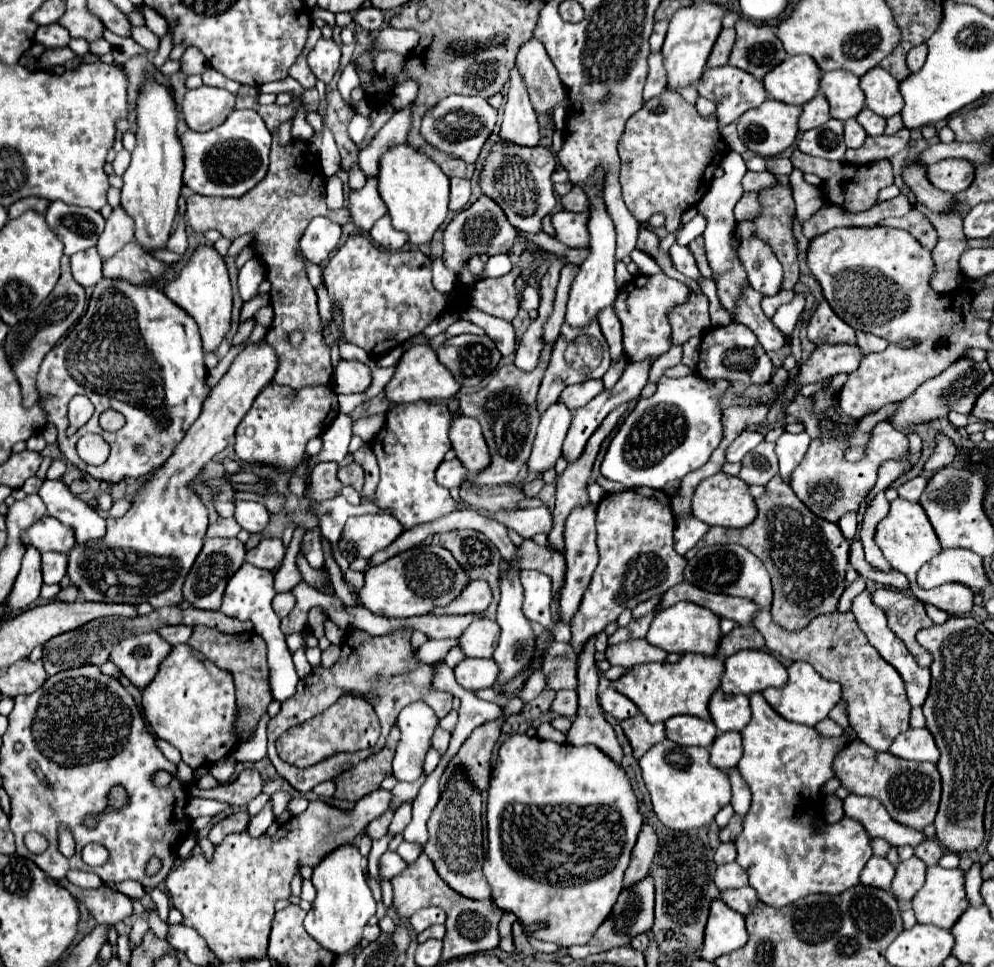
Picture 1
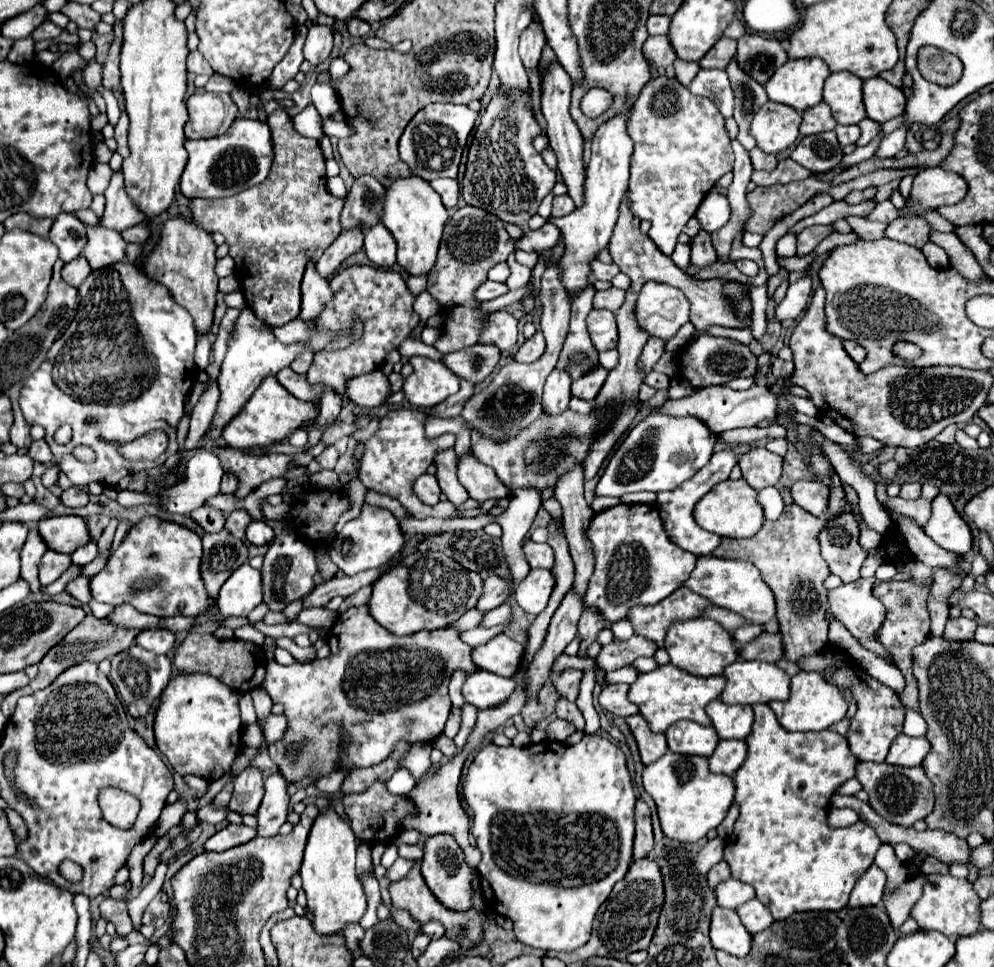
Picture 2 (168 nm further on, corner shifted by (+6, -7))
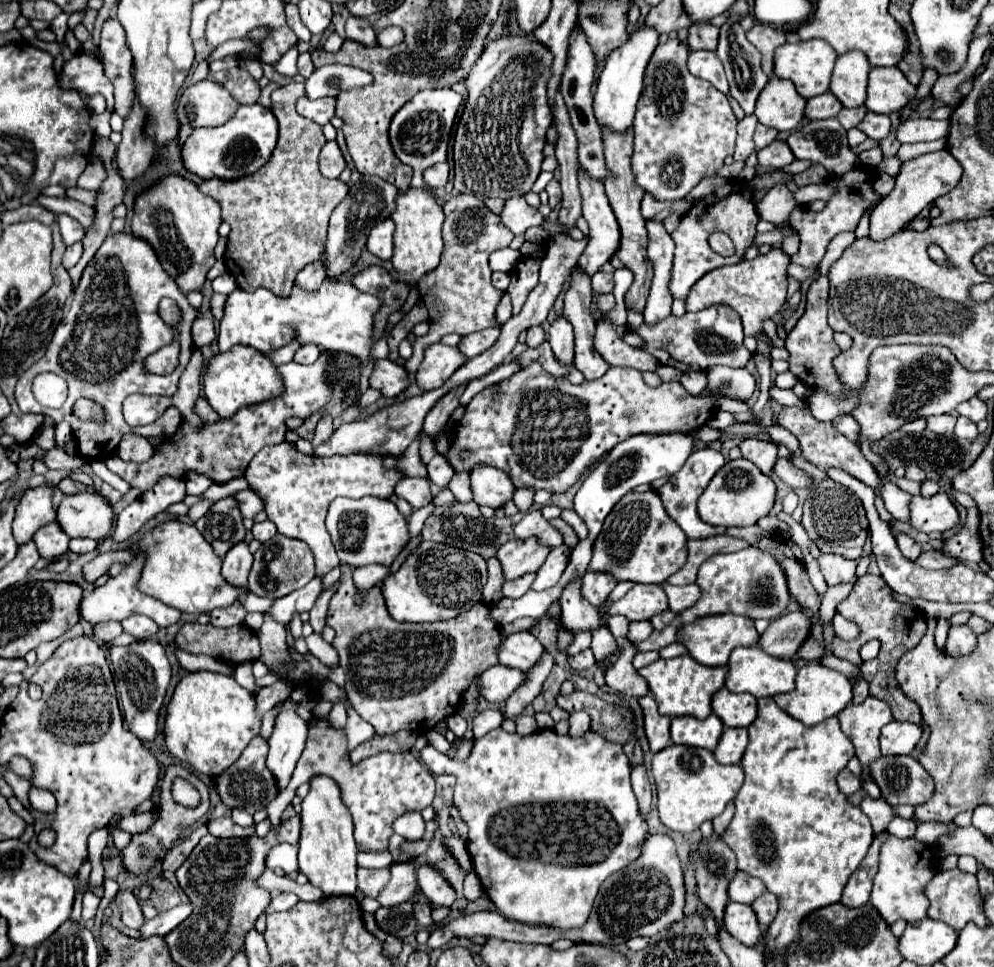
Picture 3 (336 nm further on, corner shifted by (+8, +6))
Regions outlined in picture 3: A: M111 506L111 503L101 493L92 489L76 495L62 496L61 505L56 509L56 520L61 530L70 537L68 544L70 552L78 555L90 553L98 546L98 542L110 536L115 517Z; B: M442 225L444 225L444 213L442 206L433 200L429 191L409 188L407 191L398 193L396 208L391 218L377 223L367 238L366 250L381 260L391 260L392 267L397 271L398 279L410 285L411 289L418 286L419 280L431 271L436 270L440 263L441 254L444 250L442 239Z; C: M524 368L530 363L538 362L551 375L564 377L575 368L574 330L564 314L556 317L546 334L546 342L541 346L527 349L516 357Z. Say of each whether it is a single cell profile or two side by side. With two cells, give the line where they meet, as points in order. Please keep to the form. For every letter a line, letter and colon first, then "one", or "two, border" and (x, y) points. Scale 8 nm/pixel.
A: two, border (70, 538), (88, 537), (93, 538), (97, 542)
B: two, border (390, 218), (395, 226), (391, 259)
C: two, border (546, 342), (549, 343), (553, 355), (562, 364), (567, 364), (570, 361), (573, 362)

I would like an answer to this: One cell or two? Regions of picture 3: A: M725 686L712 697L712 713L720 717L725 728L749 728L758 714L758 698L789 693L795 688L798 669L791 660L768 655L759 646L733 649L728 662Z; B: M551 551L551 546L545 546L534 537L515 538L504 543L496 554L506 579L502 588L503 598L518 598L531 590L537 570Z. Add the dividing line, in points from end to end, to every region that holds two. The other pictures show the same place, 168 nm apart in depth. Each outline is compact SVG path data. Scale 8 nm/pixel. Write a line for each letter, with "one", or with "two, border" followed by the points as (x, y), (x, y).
A: two, border (723, 686), (726, 686), (733, 692), (749, 692), (757, 698)
B: two, border (535, 573), (526, 572), (511, 580), (506, 580)

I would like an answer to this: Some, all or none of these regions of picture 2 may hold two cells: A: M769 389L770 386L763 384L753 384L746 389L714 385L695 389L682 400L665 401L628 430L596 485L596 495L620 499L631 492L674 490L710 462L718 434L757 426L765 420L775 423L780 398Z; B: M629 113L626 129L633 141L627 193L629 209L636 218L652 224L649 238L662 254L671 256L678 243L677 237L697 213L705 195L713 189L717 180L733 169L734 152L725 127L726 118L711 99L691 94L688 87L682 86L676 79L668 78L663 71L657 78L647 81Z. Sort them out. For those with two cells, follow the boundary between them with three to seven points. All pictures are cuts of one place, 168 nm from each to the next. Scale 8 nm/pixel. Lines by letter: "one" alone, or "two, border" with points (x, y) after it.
A: two, border (657, 411), (677, 416), (695, 415), (717, 435)
B: one

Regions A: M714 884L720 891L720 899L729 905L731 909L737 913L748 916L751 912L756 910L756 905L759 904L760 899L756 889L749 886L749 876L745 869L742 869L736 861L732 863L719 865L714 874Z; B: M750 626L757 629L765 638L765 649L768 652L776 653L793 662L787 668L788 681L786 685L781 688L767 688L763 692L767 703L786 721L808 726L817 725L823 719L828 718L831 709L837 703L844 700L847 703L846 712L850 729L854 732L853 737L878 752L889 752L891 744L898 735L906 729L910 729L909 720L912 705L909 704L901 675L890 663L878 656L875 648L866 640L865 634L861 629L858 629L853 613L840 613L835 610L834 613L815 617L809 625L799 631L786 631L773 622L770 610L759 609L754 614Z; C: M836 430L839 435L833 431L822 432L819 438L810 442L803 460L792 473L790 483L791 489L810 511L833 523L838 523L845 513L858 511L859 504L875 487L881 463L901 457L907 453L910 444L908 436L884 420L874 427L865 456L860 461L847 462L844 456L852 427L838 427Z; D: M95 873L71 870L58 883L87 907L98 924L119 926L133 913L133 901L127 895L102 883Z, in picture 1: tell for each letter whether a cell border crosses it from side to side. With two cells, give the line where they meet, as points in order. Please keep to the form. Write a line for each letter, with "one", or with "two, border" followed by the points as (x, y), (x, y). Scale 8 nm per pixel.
A: two, border (748, 885), (734, 888), (720, 892)
B: two, border (793, 662), (795, 660), (804, 660), (825, 678), (836, 681), (840, 685), (842, 699)
C: one
D: two, border (66, 878), (74, 886), (83, 889), (91, 889), (104, 884)

